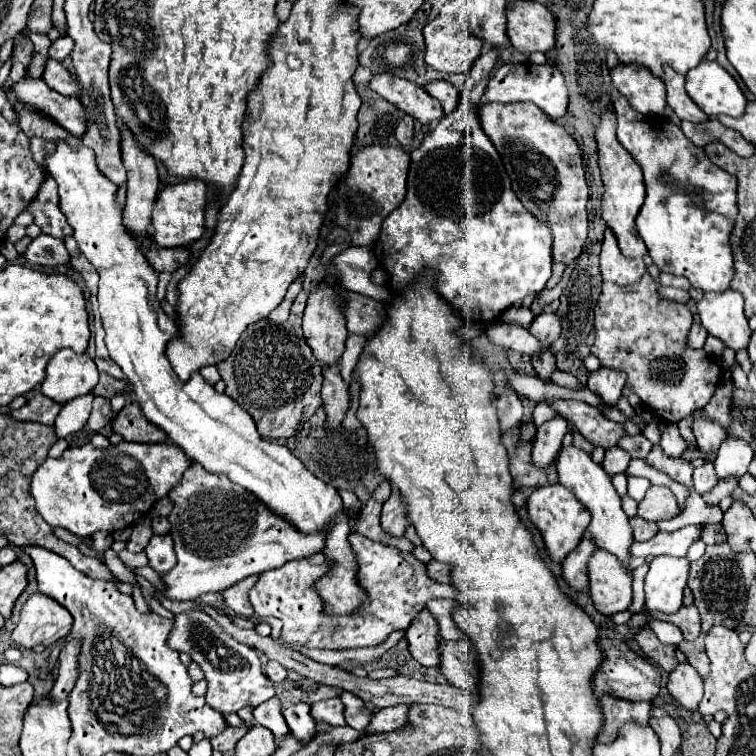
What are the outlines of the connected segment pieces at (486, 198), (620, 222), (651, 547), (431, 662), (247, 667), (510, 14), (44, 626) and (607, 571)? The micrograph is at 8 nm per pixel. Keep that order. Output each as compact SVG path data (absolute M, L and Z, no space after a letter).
M491 49L479 55L471 75L461 91L459 105L453 113L445 115L423 139L423 143L411 153L409 185L405 201L387 217L381 227L381 235L375 243L375 255L379 265L389 277L389 289L393 293L405 291L405 287L425 271L435 271L435 291L461 313L465 323L489 323L509 307L521 305L529 293L541 293L551 277L551 243L553 235L545 221L531 215L511 189L511 179L503 167L499 153L483 133L475 105L483 99L489 73L493 71L499 49Z
M605 111L599 117L599 125L595 129L599 169L601 169L601 177L603 177L603 185L605 185L603 201L601 201L601 217L613 229L615 237L619 241L621 253L629 259L635 259L635 257L647 255L647 247L645 247L645 243L639 237L637 227L635 227L635 217L637 217L637 213L643 205L643 199L645 199L645 185L643 185L643 173L641 173L639 165L633 161L633 157L629 157L625 147L621 147L617 137L615 137L615 121L617 121L615 113Z
M689 525L679 531L667 533L659 531L653 539L645 543L633 543L631 555L633 557L657 557L657 555L673 555L673 557L685 557L689 547L701 539L701 525Z
M423 609L415 617L415 621L407 629L405 637L407 637L407 643L409 643L411 655L423 667L437 667L439 665L439 645L441 645L439 625L427 609Z
M205 613L175 615L175 625L169 633L169 645L173 645L177 651L189 653L191 659L201 665L209 683L207 703L223 715L237 713L243 707L255 709L275 697L275 687L265 677L257 651L223 633L213 619L205 617Z
M513 3L507 9L507 37L519 53L555 49L555 17L539 3Z
M33 593L21 609L21 621L11 637L15 645L31 649L35 645L51 645L71 631L73 617L55 599Z
M595 549L587 563L589 573L589 595L593 605L603 615L615 615L625 611L631 605L633 589L631 589L631 573L623 569L623 565L611 553L603 549Z

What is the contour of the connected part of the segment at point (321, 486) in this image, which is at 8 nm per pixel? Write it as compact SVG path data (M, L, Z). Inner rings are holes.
M21 103L13 109L17 113L17 125L27 137L39 137L55 145L53 153L45 155L43 167L59 185L59 205L73 227L73 237L81 253L99 273L97 301L105 329L105 345L111 359L131 379L135 399L145 417L161 427L187 457L193 457L193 461L211 473L225 473L233 483L249 489L271 511L291 521L297 529L313 533L331 523L323 551L333 561L333 567L317 581L317 591L321 591L329 613L355 613L365 601L365 595L361 595L361 587L355 579L355 559L347 543L351 527L343 517L343 503L337 489L309 473L285 445L265 441L257 433L251 415L231 397L217 393L199 373L193 373L187 383L177 379L165 357L167 343L177 335L177 323L163 313L155 299L157 273L139 251L137 239L123 225L123 205L115 201L117 185L97 169L95 153L49 115Z

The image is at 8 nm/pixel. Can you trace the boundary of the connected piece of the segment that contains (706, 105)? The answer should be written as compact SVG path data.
M701 61L695 69L691 69L687 73L687 81L685 81L685 91L689 93L689 97L709 115L709 117L717 117L721 113L725 115L741 115L745 111L747 99L741 93L737 81L717 63L717 61Z

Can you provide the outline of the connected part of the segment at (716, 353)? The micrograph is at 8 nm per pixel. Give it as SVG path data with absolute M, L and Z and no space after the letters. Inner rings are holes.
M708 335L703 348L710 357L718 358L726 347L719 339Z

